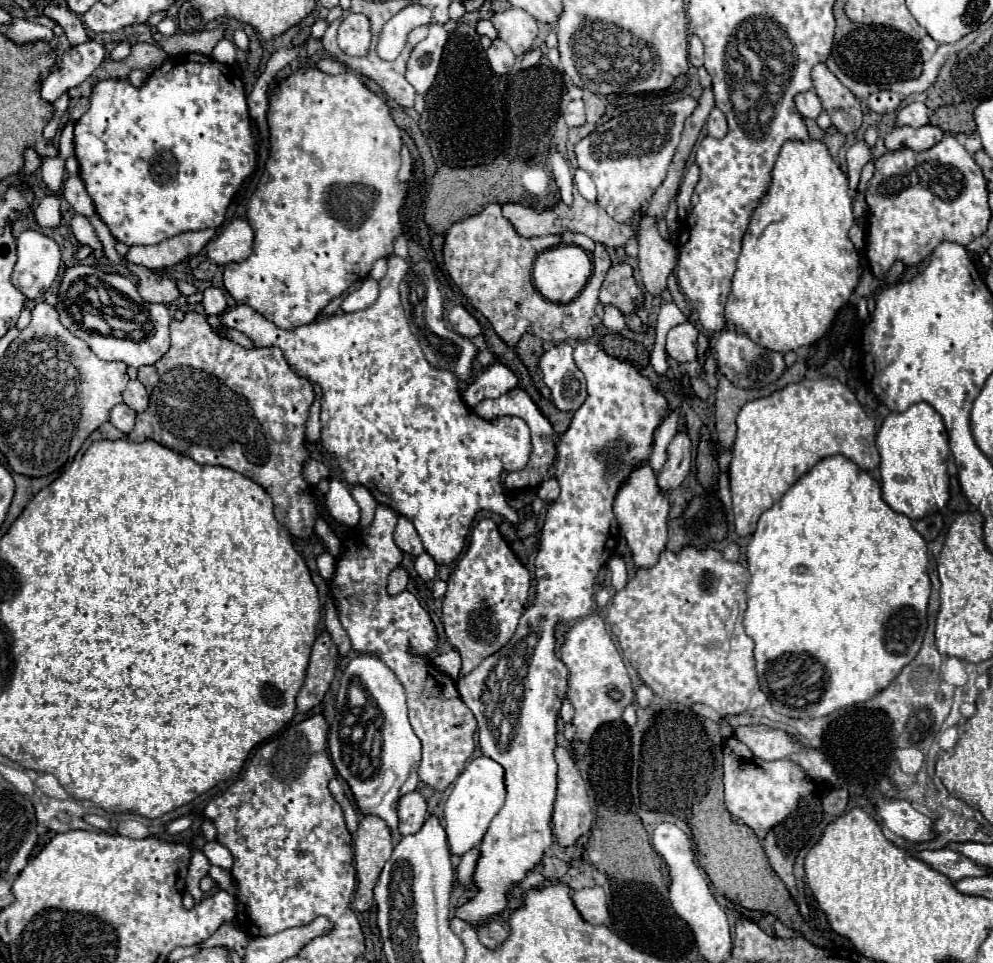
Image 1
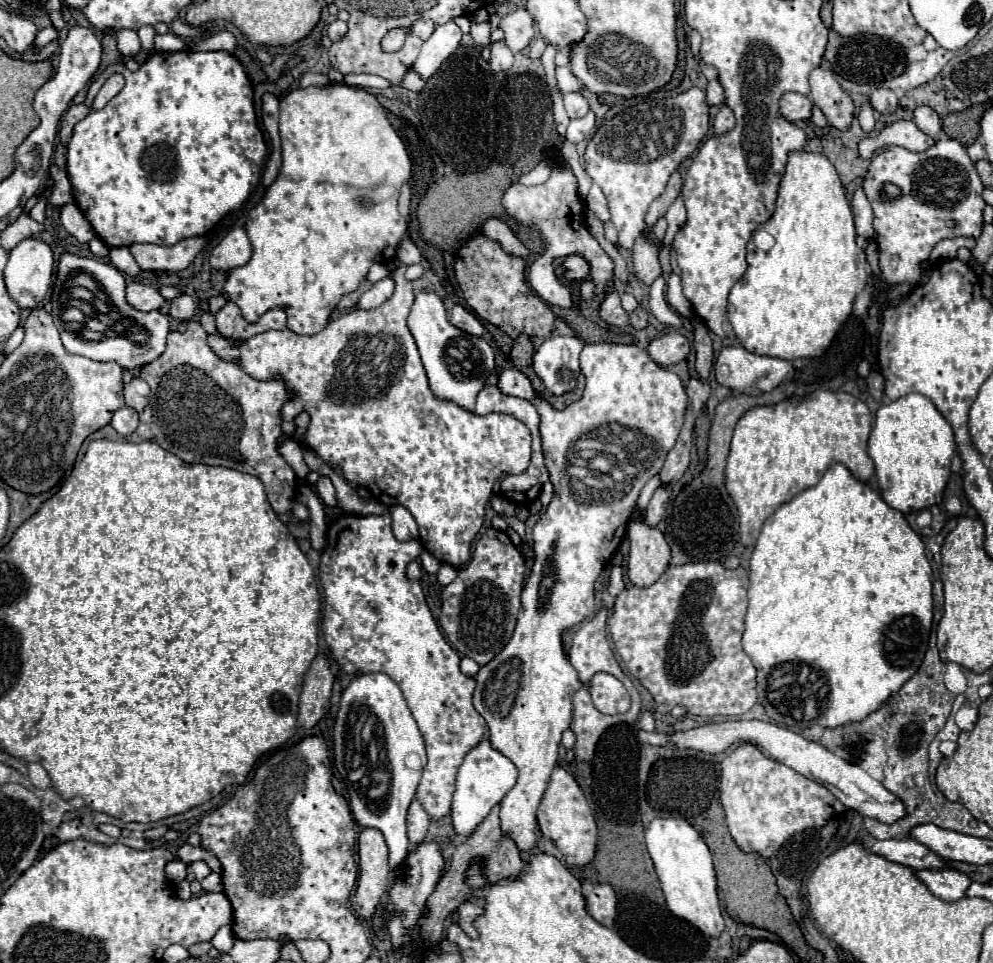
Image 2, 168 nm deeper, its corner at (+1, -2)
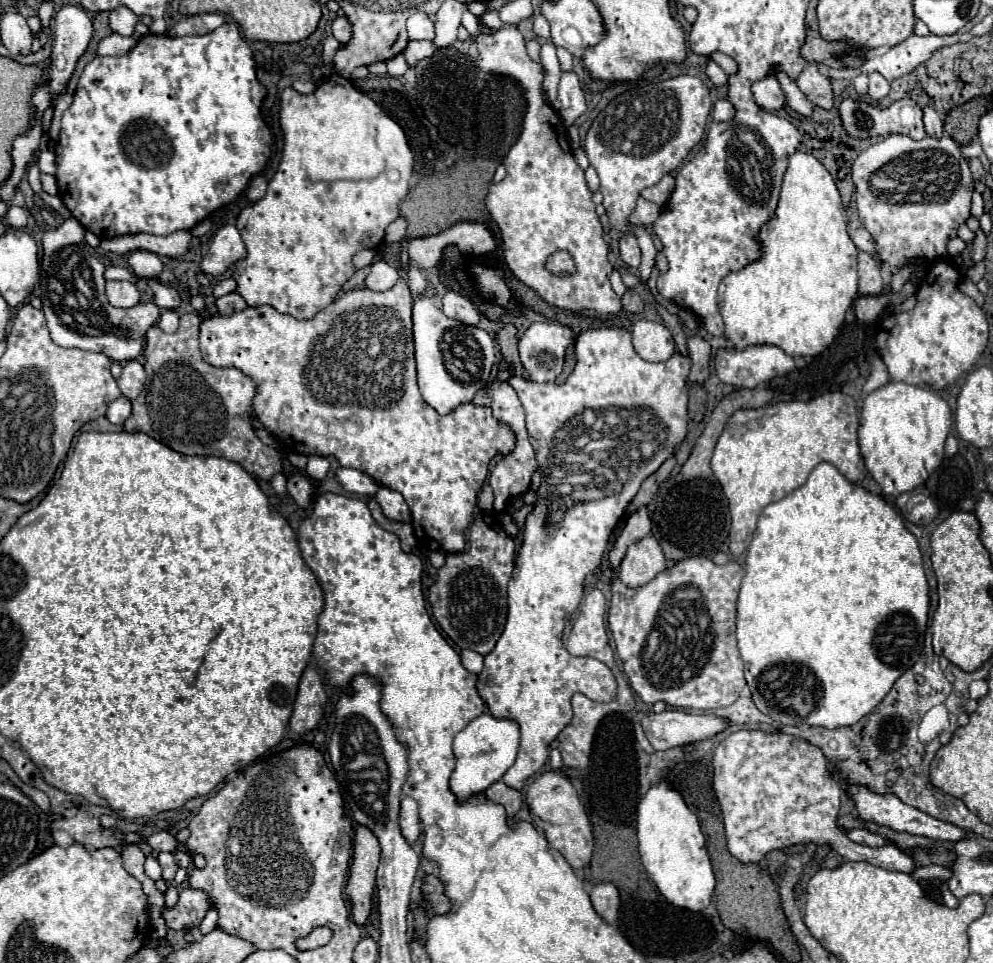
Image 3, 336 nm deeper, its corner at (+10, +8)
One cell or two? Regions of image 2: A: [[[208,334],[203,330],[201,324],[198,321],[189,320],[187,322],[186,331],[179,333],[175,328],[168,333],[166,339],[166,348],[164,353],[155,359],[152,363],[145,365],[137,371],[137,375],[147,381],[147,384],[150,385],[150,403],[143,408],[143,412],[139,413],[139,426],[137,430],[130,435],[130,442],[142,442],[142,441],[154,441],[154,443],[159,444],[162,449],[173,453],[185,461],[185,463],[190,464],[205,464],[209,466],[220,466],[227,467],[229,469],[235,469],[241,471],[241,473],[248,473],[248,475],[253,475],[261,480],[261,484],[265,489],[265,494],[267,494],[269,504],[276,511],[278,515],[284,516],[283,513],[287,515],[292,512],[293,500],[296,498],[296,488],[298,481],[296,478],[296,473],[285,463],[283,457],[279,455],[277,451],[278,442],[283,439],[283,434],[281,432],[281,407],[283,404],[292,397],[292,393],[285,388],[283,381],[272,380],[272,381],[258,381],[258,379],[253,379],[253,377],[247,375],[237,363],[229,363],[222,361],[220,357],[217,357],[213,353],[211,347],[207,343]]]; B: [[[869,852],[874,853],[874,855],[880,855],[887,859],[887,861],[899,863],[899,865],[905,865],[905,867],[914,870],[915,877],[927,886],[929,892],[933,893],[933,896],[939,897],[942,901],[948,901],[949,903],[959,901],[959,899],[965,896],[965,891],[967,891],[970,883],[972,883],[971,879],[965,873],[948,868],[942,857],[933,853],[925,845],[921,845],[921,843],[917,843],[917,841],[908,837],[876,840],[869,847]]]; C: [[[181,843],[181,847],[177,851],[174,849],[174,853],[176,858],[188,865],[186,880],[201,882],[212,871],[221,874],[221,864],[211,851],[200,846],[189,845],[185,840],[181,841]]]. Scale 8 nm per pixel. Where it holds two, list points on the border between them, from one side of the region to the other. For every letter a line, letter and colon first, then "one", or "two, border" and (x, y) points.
A: one
B: two, border (945, 867), (929, 868), (914, 870)
C: two, border (188, 865), (200, 859), (211, 871)

